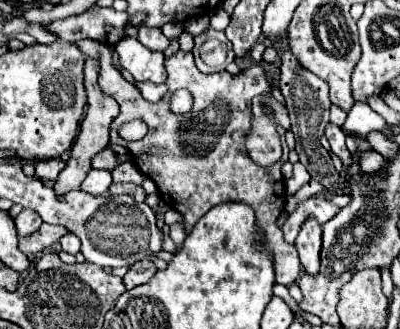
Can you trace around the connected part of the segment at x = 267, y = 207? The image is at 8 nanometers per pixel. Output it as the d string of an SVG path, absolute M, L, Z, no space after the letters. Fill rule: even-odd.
M81 40L75 44L85 56L99 56L99 86L105 94L111 94L121 106L119 116L111 124L111 142L125 146L133 154L133 162L137 164L137 168L157 184L159 194L167 202L167 206L183 214L185 232L189 234L197 220L205 212L209 212L209 208L225 202L243 202L255 210L257 228L263 230L261 242L273 254L275 282L285 286L293 284L299 278L301 262L295 246L285 244L283 232L275 224L279 212L285 210L287 198L281 176L281 166L289 160L290 151L283 139L285 130L281 126L277 128L283 145L283 154L277 164L259 166L249 158L245 150L245 138L251 132L253 122L251 100L253 96L271 96L271 80L265 76L263 63L254 64L237 76L231 76L229 72L203 74L195 66L193 54L185 54L179 50L175 56L165 60L165 66L169 68L169 92L161 102L151 104L143 100L143 96L137 94L137 88L117 72L117 68L111 64L111 52L105 44L93 40ZM177 88L187 88L193 96L193 110L189 114L169 112L169 94L173 94ZM135 118L145 120L145 124L149 126L147 136L139 142L127 142L117 136L117 128ZM209 128L211 136L207 132Z

